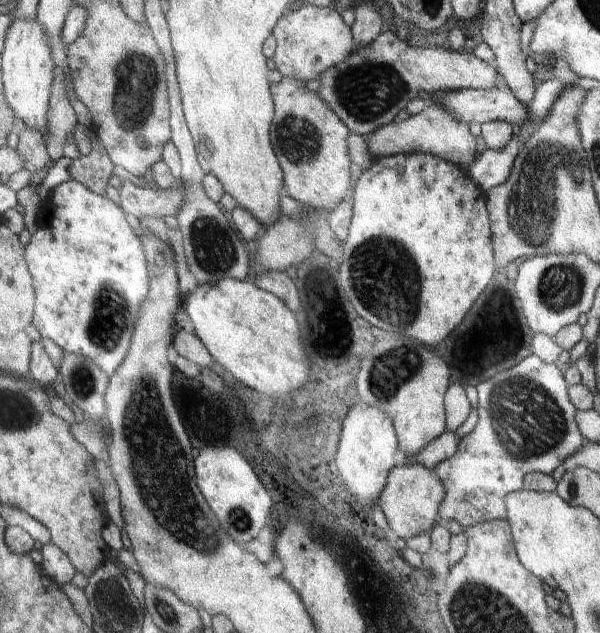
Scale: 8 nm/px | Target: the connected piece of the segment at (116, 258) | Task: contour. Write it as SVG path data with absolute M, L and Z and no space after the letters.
M74 179L58 184L47 200L38 203L37 209L40 211L38 227L32 235L31 242L25 248L26 259L29 262L30 273L33 274L33 284L37 293L33 325L41 337L52 339L63 352L80 355L94 361L94 365L98 365L102 371L112 377L114 373L118 372L118 367L124 363L124 359L128 355L142 301L144 301L144 297L148 297L148 287L150 286L149 265L146 261L146 253L142 241L140 241L140 236L137 235L137 230L130 227L130 223L126 221L124 211L118 207L117 203L110 201L106 196L94 193L94 191Z

